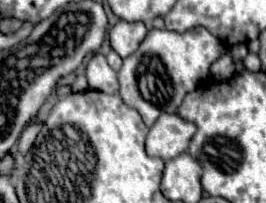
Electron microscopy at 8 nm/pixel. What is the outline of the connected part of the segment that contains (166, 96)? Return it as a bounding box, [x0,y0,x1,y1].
[118,30,224,126]

